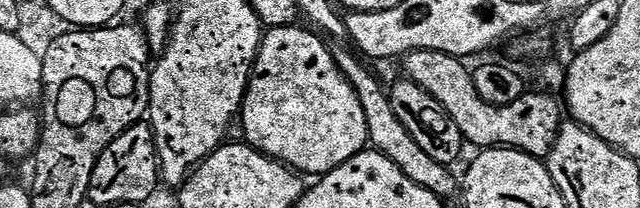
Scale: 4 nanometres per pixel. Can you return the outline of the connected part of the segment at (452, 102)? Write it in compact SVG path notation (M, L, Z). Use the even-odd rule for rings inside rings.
M413 51L404 56L404 63L405 71L409 74L406 76L427 93L431 93L431 97L435 97L439 105L443 105L451 121L459 125L459 133L465 138L466 144L474 143L477 149L510 147L536 159L548 160L563 122L563 107L560 102L557 104L549 95L526 93L519 97L519 101L511 101L511 105L487 105L487 101L479 97L479 89L475 89L472 70L468 66L465 68L458 56L438 51Z

